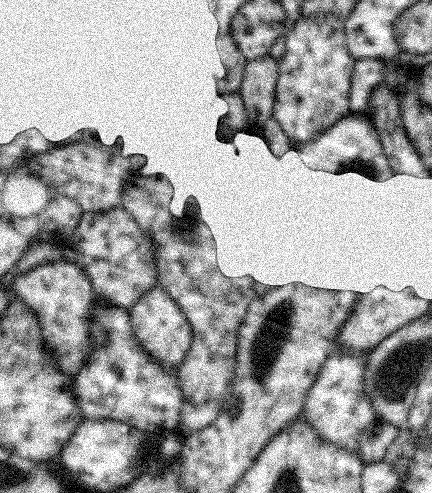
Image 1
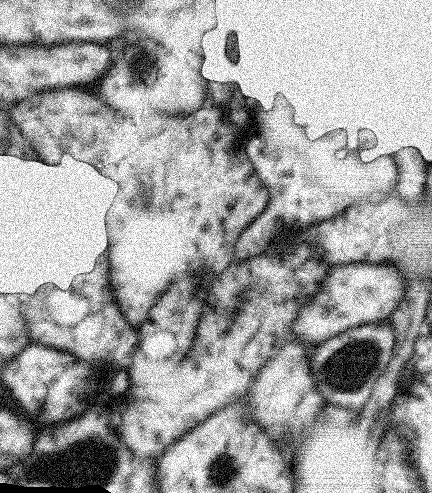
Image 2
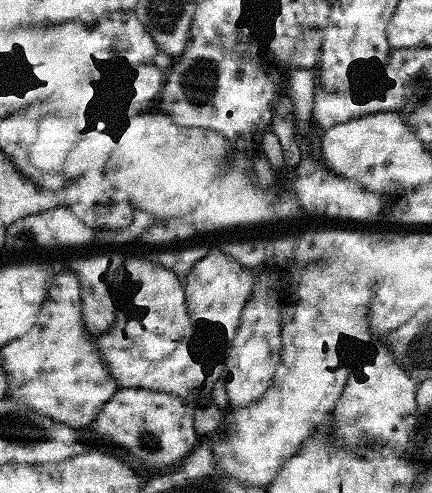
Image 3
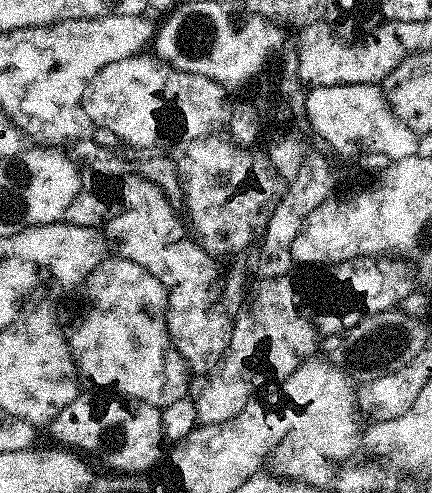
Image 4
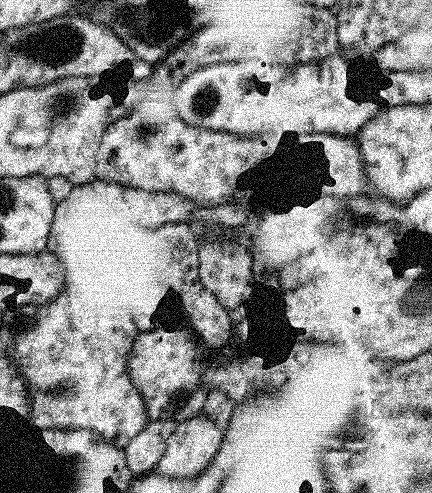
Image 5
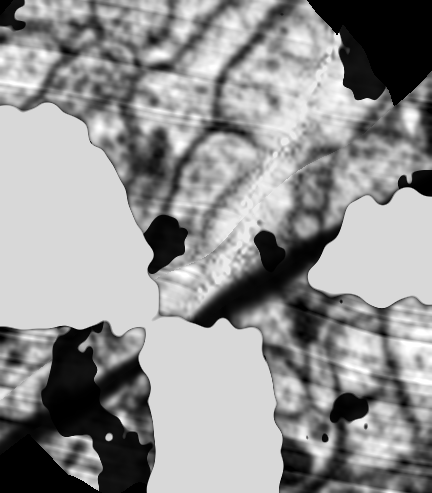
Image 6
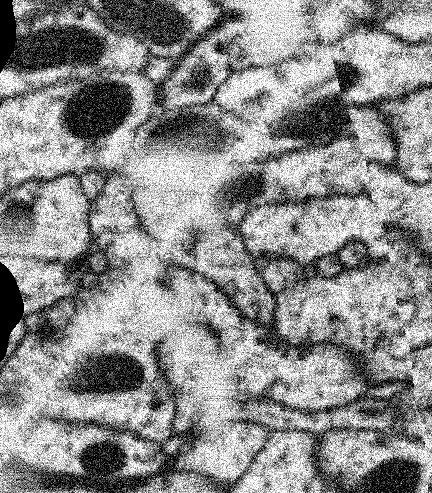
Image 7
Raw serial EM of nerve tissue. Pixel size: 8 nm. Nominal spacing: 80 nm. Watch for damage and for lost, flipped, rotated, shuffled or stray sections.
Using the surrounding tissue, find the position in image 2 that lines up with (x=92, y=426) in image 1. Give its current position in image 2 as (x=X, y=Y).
(x=48, y=351)

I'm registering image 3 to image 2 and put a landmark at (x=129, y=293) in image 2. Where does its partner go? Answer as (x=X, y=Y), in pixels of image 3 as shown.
(x=210, y=311)

